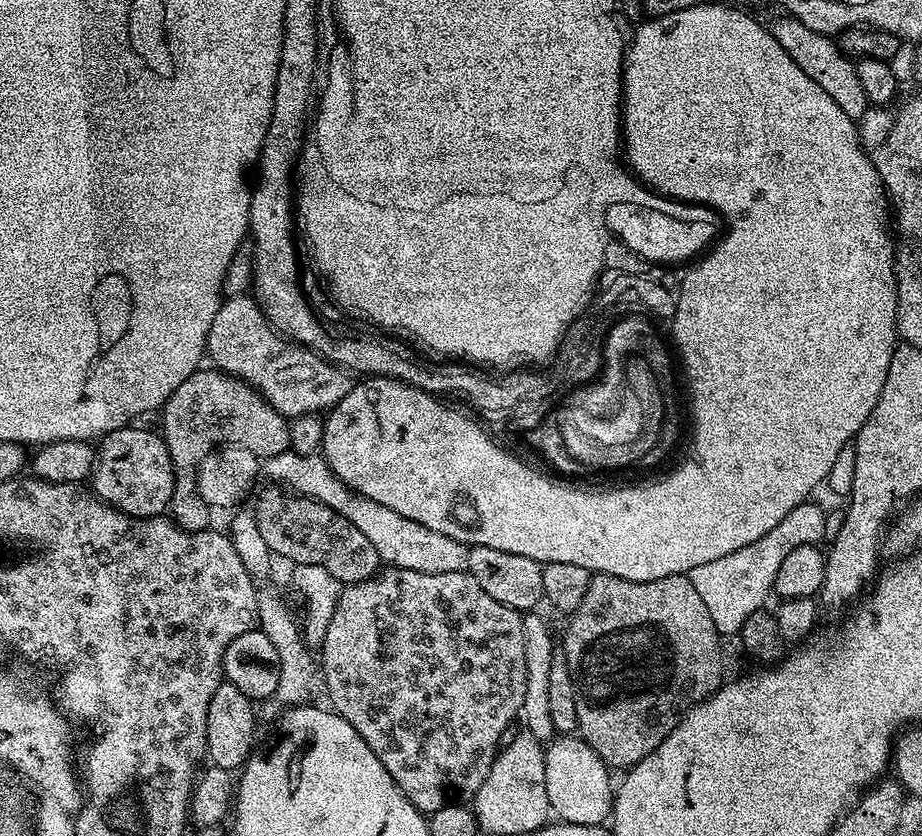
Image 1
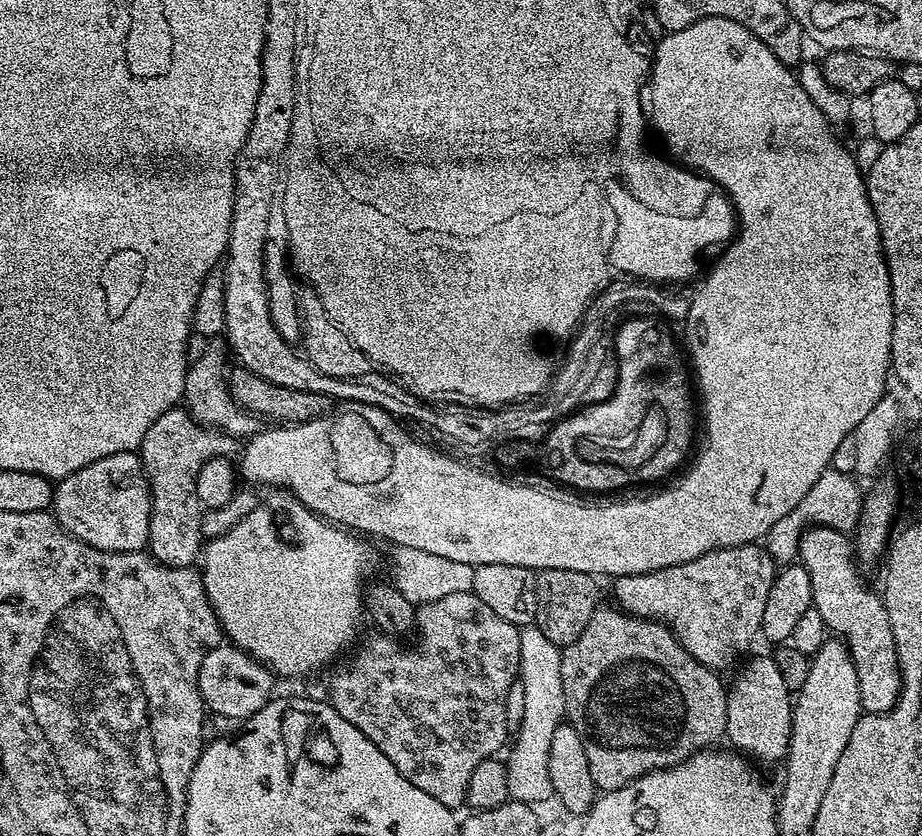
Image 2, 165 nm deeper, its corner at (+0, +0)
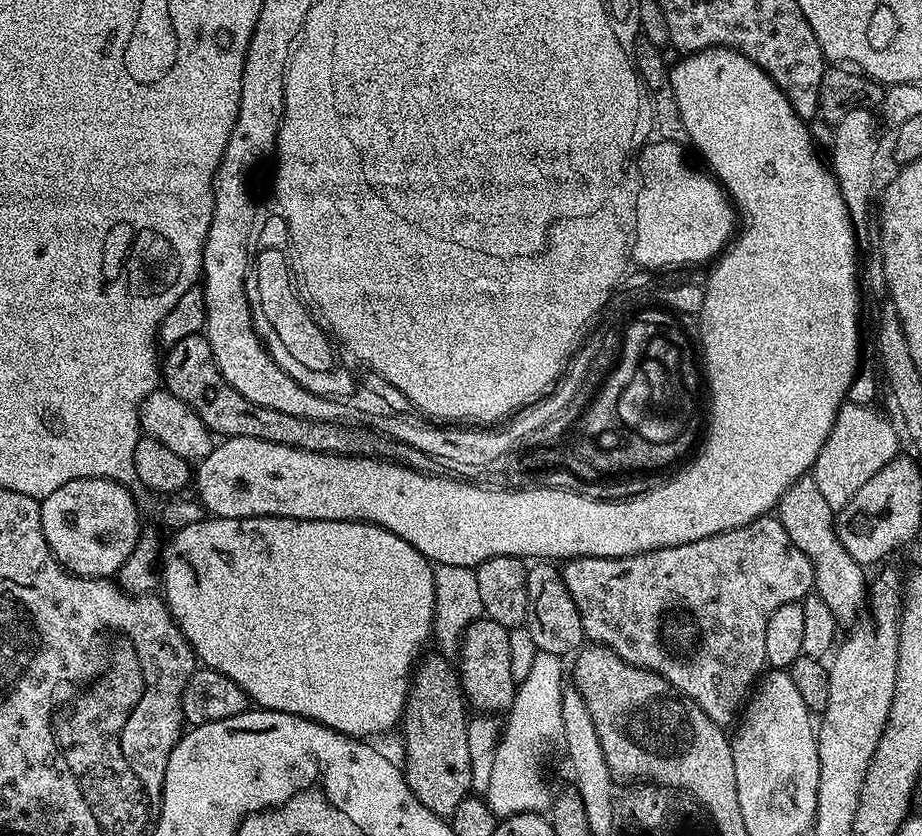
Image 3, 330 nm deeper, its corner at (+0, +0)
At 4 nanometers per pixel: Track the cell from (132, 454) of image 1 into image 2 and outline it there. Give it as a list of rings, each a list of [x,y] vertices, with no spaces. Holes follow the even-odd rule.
[[[119,452],[90,466],[82,466],[74,474],[55,485],[51,511],[58,523],[74,538],[78,538],[103,552],[142,552],[148,548],[150,534],[150,514],[152,513],[152,488],[144,473],[144,463],[136,452]]]

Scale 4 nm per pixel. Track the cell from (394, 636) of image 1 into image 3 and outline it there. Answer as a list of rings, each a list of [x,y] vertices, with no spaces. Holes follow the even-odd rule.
[[[487,618],[474,621],[464,631],[458,657],[458,675],[460,687],[464,689],[467,699],[472,700],[488,714],[504,714],[511,708],[516,697],[517,681],[510,674],[510,638],[509,629]]]

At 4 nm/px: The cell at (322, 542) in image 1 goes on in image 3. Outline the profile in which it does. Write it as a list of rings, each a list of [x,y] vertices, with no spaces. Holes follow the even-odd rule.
[[[439,654],[427,656],[413,667],[408,685],[408,701],[404,704],[402,717],[402,771],[418,802],[434,810],[434,814],[448,818],[472,792],[470,749],[466,743],[470,713],[464,709],[466,693],[460,687],[453,661]]]

